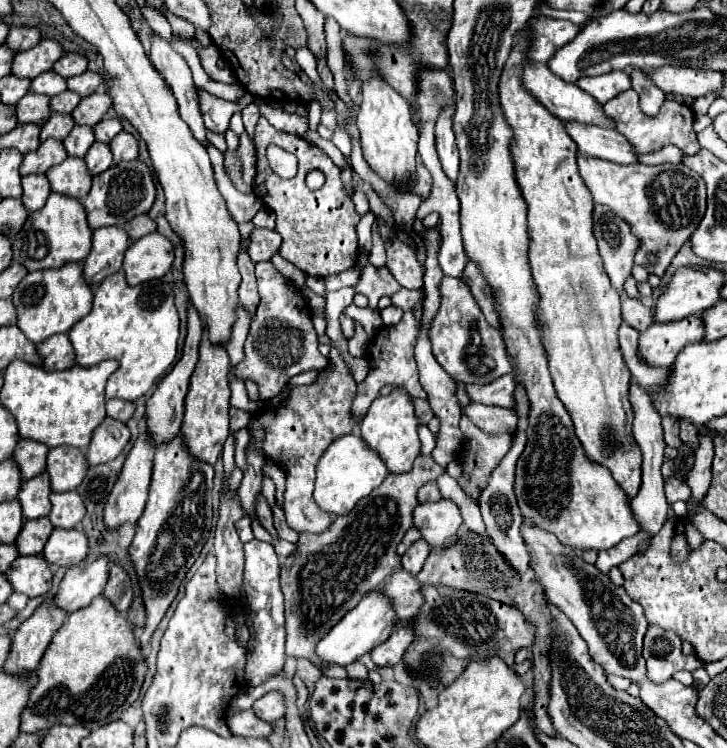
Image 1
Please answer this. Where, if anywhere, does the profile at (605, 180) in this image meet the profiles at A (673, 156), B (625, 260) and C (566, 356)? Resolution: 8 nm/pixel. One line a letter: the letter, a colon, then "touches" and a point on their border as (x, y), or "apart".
A: touches (658, 164)
B: touches (625, 222)
C: touches (582, 179)

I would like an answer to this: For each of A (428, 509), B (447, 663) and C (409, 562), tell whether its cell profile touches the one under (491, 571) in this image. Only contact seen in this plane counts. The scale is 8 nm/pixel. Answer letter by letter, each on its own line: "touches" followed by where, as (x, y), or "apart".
A: touches (437, 547)
B: touches (522, 615)
C: touches (423, 563)

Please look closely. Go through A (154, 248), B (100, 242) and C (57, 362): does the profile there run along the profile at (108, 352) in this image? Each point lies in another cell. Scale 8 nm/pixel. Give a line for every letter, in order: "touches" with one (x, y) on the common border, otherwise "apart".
A: touches (138, 283)
B: touches (107, 277)
C: touches (72, 347)

